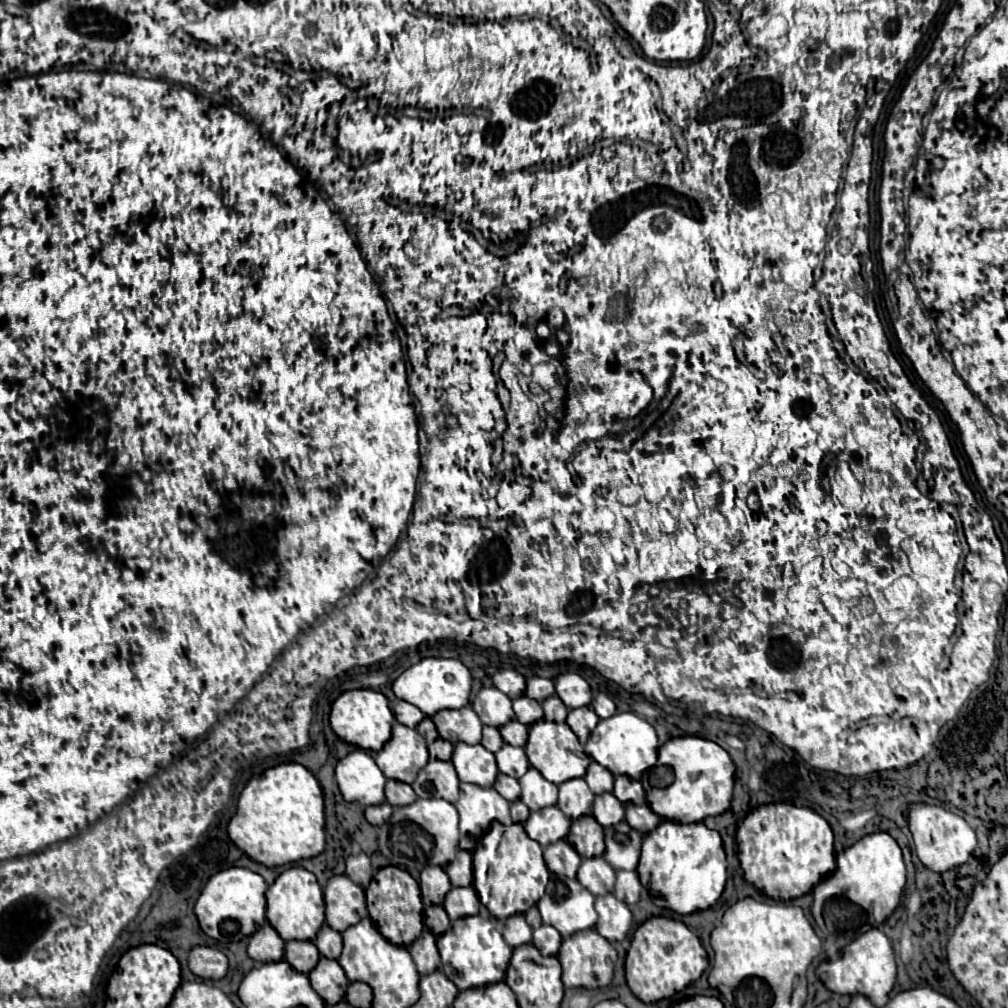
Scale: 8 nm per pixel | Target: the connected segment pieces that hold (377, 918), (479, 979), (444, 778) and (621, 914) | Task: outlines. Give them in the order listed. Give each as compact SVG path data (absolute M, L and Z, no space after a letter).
M387 866L381 868L371 884L367 886L367 906L369 906L369 916L377 930L393 944L397 946L409 946L423 930L423 904L421 904L421 894L419 894L419 884L411 878L409 872L397 868L397 866Z
M467 916L453 922L449 932L437 938L437 948L443 960L443 968L449 980L457 984L459 990L497 984L505 978L505 968L511 960L511 948L505 944L503 936L483 916Z
M429 760L411 788L417 792L419 798L443 798L455 804L459 796L459 778L451 762Z
M613 894L597 896L595 910L599 914L597 932L609 942L621 942L631 928L631 912L625 902L617 900Z

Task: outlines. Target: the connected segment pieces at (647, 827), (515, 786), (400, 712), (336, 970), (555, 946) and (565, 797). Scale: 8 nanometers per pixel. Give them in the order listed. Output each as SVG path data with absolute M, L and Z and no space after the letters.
M625 804L625 820L629 822L631 828L637 828L637 832L641 832L641 834L651 832L661 822L661 818L647 804L643 804L643 806Z
M499 774L499 776L497 776L495 790L497 790L505 800L509 800L509 802L517 800L519 794L521 794L521 786L519 786L519 782L517 782L515 778L507 776L507 774Z
M399 700L393 706L393 714L395 714L397 722L401 722L401 724L405 724L409 728L417 728L417 724L425 718L425 714L417 706L413 706L409 702L403 702L403 700Z
M321 958L319 964L313 968L309 974L309 980L313 984L313 990L327 1002L327 1004L337 1004L345 998L349 980L339 966L337 960Z
M541 926L533 930L533 944L543 956L555 956L561 946L561 934L553 926Z
M573 778L563 784L559 784L559 802L557 806L569 816L571 820L591 814L593 810L593 798L595 794L589 790L587 782L583 778Z

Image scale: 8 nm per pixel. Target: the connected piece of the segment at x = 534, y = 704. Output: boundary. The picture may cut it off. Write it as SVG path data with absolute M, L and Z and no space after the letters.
M519 696L517 700L513 700L513 710L515 710L515 716L521 724L529 726L537 720L543 718L543 708L537 700L531 700L527 696Z

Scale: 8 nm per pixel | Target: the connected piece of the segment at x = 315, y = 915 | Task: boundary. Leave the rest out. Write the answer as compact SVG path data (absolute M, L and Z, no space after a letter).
M289 868L277 876L277 880L269 886L267 894L267 920L277 930L277 934L287 940L313 940L319 928L325 922L325 904L323 890L317 884L315 876L305 868Z

